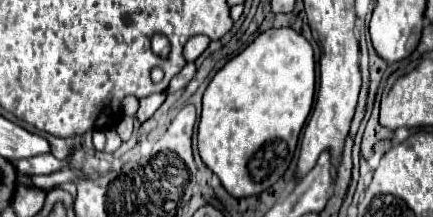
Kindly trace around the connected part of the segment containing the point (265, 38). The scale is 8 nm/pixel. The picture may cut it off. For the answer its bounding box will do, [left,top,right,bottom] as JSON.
[199,27,315,197]

